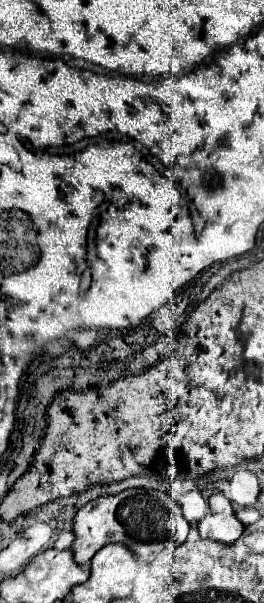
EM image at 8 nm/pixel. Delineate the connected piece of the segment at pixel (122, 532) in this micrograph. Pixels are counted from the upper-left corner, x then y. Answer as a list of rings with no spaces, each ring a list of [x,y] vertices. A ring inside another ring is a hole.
[[[131,488],[115,496],[91,500],[75,514],[75,542],[71,546],[77,564],[89,564],[91,558],[107,544],[121,542],[133,550],[139,560],[153,560],[167,546],[181,546],[189,534],[189,522],[181,514],[181,506],[161,490]]]

